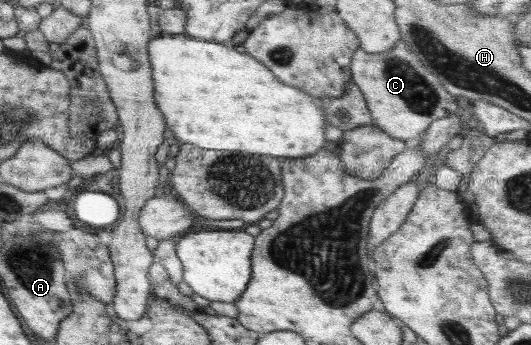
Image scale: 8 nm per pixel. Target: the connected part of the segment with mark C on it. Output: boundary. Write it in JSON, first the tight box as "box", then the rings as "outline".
{"box":[350,41,463,141],"outline":[[[402,41],[389,52],[367,53],[359,48],[353,53],[350,71],[352,81],[364,94],[374,125],[402,141],[419,136],[433,121],[460,111],[463,105],[443,88],[437,76],[431,74]]]}

